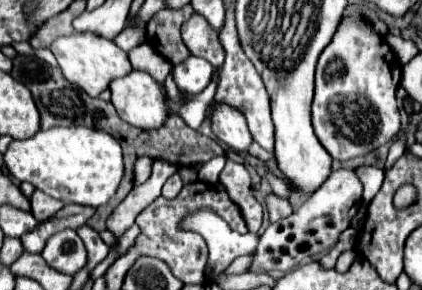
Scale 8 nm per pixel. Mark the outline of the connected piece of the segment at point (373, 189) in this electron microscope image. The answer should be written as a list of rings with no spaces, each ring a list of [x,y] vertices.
[[[360,166],[360,168],[356,168],[356,174],[364,186],[364,202],[368,204],[384,182],[384,170],[376,168],[376,166]]]

